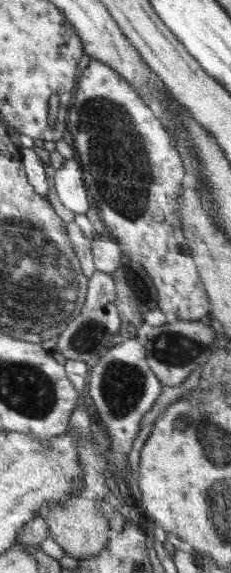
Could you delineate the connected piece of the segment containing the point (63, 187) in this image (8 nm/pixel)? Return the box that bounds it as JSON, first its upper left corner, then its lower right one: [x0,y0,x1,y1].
[54,159,88,213]

